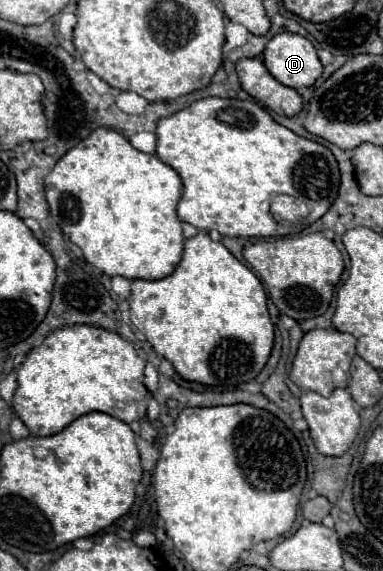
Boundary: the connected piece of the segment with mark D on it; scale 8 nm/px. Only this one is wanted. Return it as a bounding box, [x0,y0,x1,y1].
[263,31,323,89]

